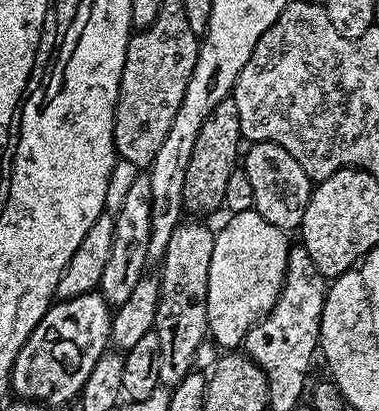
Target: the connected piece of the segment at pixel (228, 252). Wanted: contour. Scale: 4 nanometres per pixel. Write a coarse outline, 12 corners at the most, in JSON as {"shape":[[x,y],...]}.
{"shape":[[254,209],[215,232],[207,330],[222,349],[278,302],[287,232]]}

